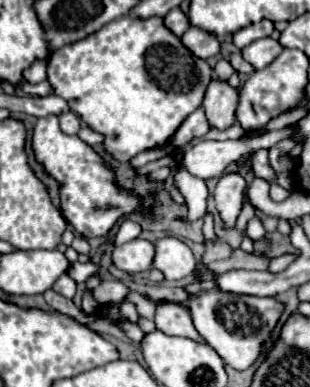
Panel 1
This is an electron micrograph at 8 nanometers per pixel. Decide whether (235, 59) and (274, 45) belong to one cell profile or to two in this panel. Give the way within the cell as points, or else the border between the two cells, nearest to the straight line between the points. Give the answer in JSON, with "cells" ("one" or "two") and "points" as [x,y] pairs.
{"cells":"two","points":[[241,51],[244,60],[246,60],[246,62],[249,62],[254,67],[254,70]]}

